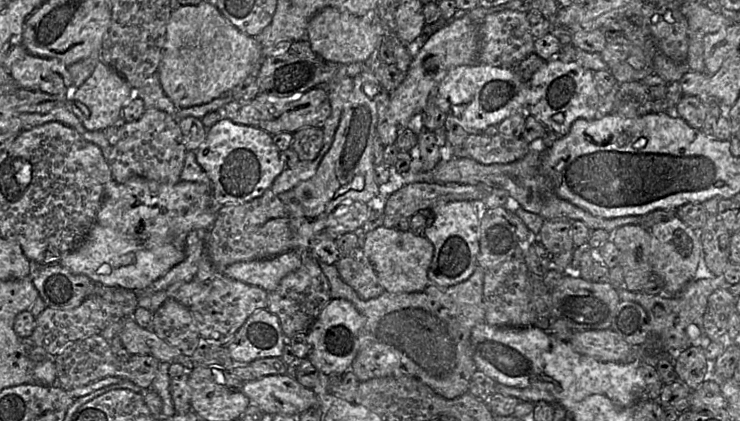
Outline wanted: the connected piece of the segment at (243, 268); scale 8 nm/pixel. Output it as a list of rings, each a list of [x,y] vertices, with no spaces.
[[[281,252],[266,259],[228,264],[222,267],[222,274],[271,291],[297,266],[293,252]]]

